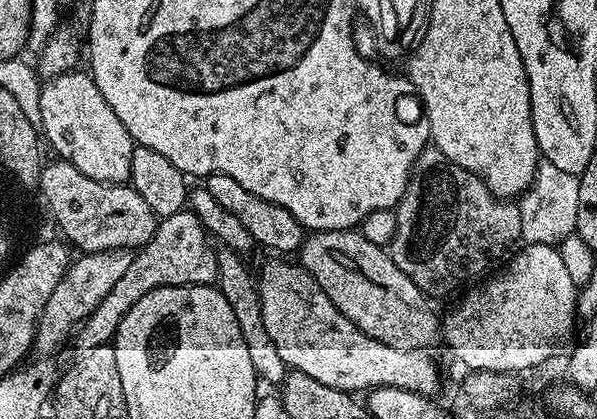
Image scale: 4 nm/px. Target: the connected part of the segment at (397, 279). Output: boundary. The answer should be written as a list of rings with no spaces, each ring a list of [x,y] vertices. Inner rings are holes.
[[[323,229],[313,231],[306,236],[299,250],[299,264],[327,291],[327,299],[339,307],[355,327],[359,327],[371,339],[379,339],[379,343],[387,343],[387,347],[401,347],[403,349],[428,350],[429,345],[439,341],[439,313],[432,309],[430,298],[410,277],[403,275],[399,267],[389,258],[388,252],[382,246],[363,239],[357,229]]]

